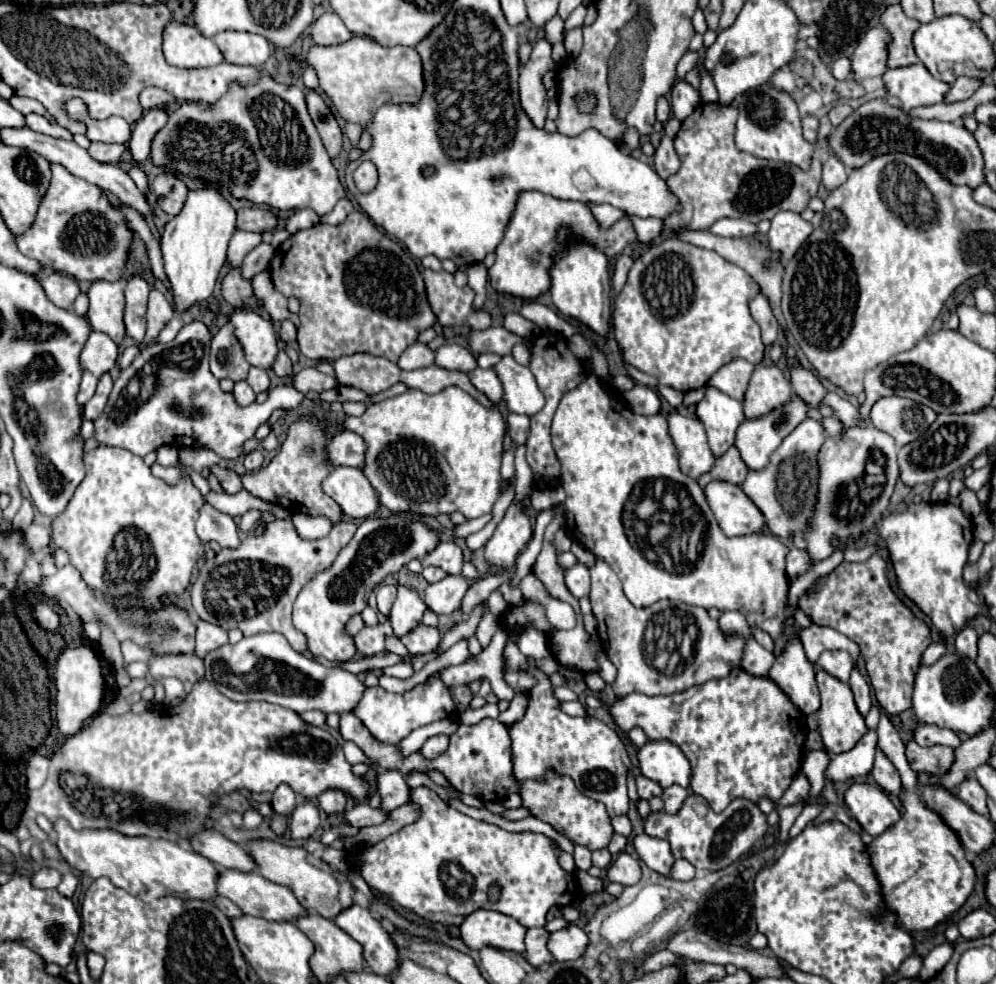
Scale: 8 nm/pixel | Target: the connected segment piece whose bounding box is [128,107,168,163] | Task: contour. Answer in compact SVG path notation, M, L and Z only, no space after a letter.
M154 107L144 111L144 115L132 125L132 139L130 139L130 151L134 161L142 163L148 159L152 137L166 125L168 109L166 107Z

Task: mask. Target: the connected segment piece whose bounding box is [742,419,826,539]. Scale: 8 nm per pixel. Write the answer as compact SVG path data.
M804 419L770 455L768 467L760 471L750 471L746 481L742 483L742 491L752 499L752 503L762 511L766 519L766 527L780 539L788 539L794 533L804 533L812 519L812 511L816 511L816 491L820 465L816 455L824 445L826 435L820 421Z

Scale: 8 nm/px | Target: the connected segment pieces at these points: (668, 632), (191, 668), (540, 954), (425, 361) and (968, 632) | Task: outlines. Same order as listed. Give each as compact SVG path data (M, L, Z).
M596 561L590 569L592 589L590 603L598 619L598 635L606 647L608 659L618 669L612 689L618 697L630 693L670 695L692 685L702 685L712 679L722 679L740 665L744 641L740 637L722 635L718 621L702 607L678 605L674 601L660 601L648 609L634 607L620 585L618 575L608 563Z
M156 655L150 663L150 677L162 679L162 677L176 677L180 681L198 683L204 679L204 661L190 655Z
M532 927L526 933L526 959L534 967L542 967L552 961L552 953L548 951L548 935L550 931L544 927Z
M414 343L410 345L398 359L398 367L404 371L412 371L412 369L420 369L420 367L428 367L434 363L434 353L422 345L422 343Z
M964 627L958 635L956 635L956 653L964 655L968 659L976 659L978 655L978 635L972 627Z

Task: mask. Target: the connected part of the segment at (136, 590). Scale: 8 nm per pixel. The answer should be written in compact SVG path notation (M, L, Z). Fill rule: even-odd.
M100 445L84 455L86 477L78 485L66 511L52 521L52 541L70 555L70 563L82 573L92 589L100 589L112 597L132 595L146 607L162 605L164 595L178 597L190 583L192 569L198 561L200 539L194 531L196 513L204 503L200 491L190 479L182 479L170 487L150 473L142 457L120 447Z

